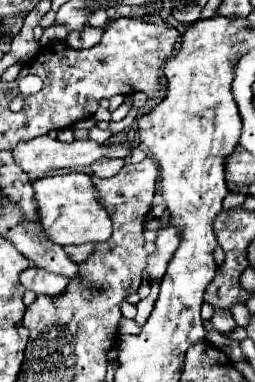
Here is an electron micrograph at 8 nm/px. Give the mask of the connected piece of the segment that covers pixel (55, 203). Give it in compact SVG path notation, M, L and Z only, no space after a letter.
M68 172L68 174L54 174L44 176L34 182L36 202L40 210L42 230L48 238L60 246L66 244L100 244L110 240L112 236L112 220L98 200L98 190L86 172Z

